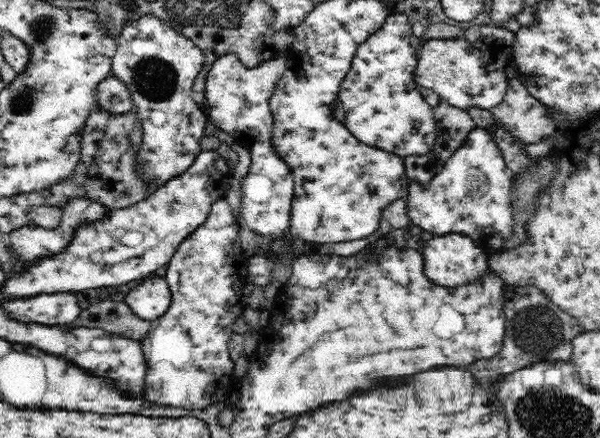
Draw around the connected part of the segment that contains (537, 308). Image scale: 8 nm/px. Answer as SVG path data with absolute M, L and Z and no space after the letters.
M510 285L506 292L507 300L503 306L506 333L502 349L494 357L465 366L475 380L484 385L494 384L499 377L509 376L527 366L551 361L571 361L572 342L583 332L575 317L553 305L537 287Z

